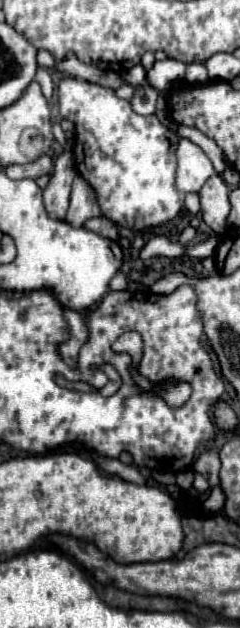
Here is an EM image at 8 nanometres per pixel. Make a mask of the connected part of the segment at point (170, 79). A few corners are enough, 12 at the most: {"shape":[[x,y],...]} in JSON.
{"shape":[[168,58],[156,62],[146,80],[168,90],[184,80],[184,62]]}

